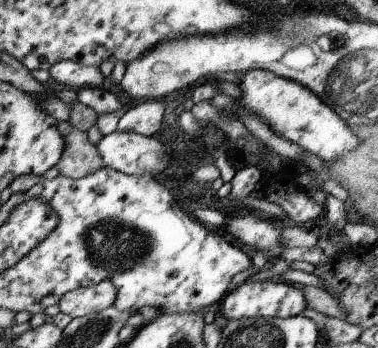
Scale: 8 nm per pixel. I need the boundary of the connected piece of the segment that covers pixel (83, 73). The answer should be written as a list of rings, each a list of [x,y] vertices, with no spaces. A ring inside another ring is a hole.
[[[57,61],[51,69],[49,69],[49,77],[59,83],[75,89],[85,89],[85,87],[101,87],[103,83],[103,75],[99,71],[99,67],[95,65],[81,65],[75,61]]]

